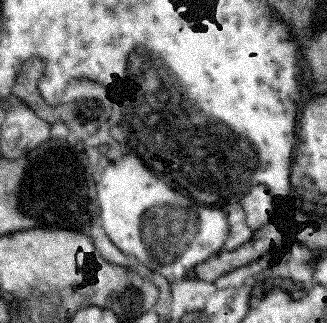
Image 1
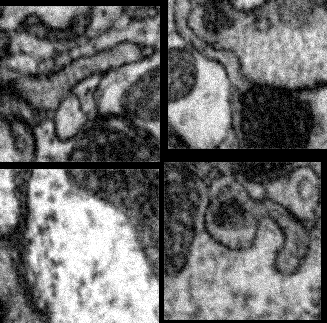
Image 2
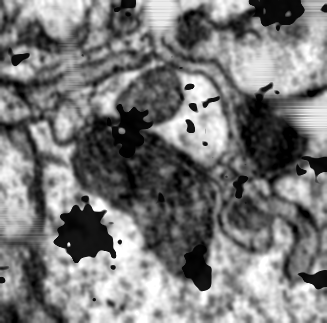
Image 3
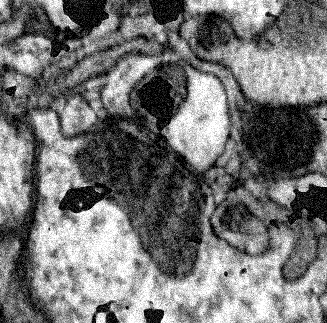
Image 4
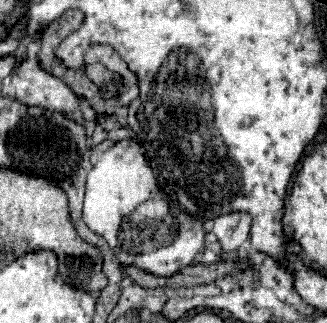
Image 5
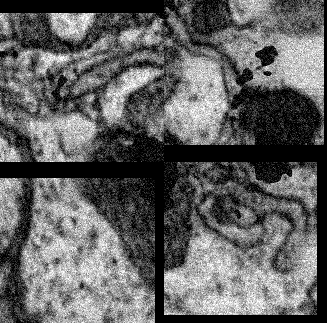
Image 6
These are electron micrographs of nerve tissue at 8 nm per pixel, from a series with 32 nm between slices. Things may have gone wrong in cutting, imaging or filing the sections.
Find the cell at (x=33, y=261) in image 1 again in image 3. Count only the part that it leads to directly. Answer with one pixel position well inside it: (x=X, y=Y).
(x=286, y=52)

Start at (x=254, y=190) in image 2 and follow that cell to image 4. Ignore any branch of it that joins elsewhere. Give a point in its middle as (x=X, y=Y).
(x=255, y=187)

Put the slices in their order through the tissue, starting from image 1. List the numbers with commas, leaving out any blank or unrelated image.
1, 2, 3, 4, 5, 6

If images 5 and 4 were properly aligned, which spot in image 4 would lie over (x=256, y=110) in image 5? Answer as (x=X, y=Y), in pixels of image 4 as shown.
(x=91, y=239)

